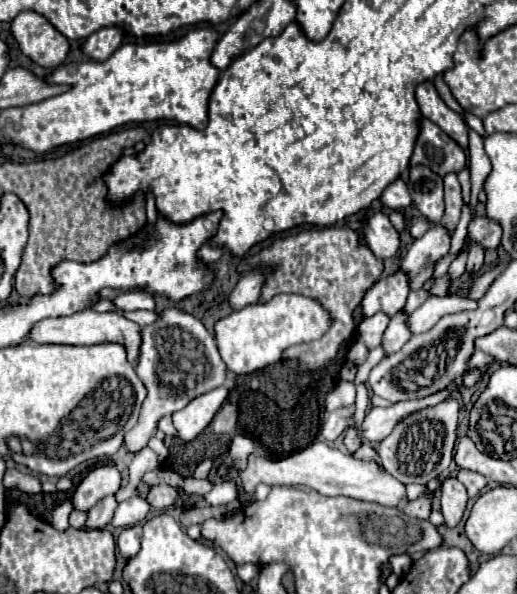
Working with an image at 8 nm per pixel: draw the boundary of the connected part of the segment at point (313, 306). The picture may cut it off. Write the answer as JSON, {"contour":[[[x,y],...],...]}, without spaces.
{"contour":[[[282,293],[272,297],[272,301],[268,303],[254,303],[220,319],[216,323],[216,343],[228,371],[236,375],[248,375],[276,363],[282,351],[290,345],[320,339],[328,331],[330,323],[332,321],[328,311],[314,299]]]}

